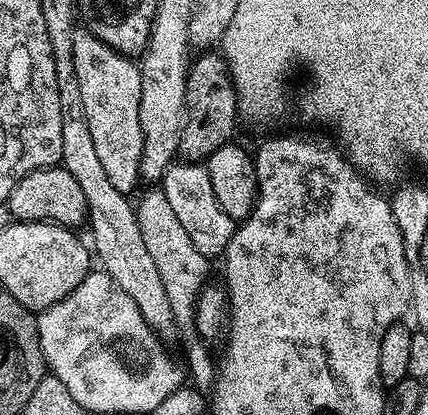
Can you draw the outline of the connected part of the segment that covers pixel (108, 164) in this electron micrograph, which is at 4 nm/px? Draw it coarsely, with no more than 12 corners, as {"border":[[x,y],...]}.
{"border":[[89,33],[72,57],[108,181],[140,183],[142,73]]}

